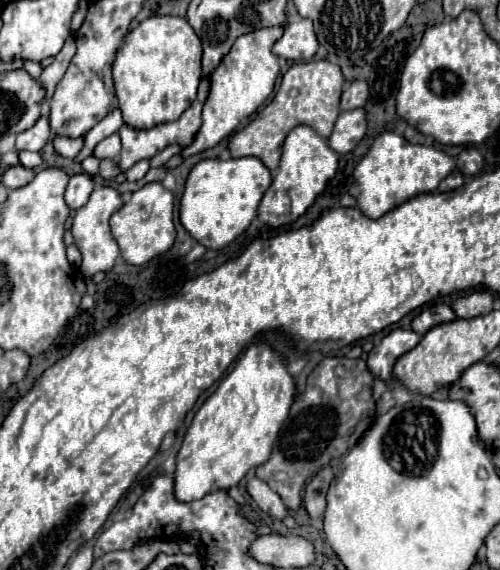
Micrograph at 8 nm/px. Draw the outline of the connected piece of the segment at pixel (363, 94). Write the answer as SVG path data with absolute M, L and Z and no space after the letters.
M362 80L350 82L350 86L344 88L342 98L340 98L340 110L354 110L362 108L368 100L368 84Z

